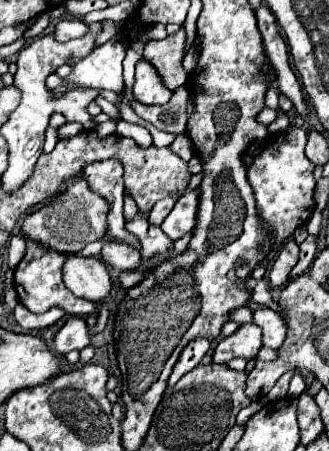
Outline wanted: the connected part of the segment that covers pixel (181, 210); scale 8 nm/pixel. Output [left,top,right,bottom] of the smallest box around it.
[161,190,199,240]

